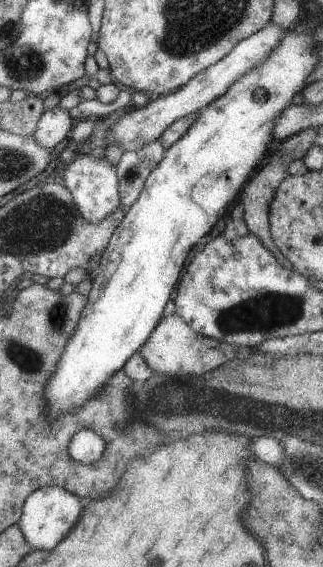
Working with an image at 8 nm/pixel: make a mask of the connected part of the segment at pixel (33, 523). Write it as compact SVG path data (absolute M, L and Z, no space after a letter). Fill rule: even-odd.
M42 486L31 493L22 508L22 517L18 524L30 549L32 551L53 549L71 529L84 505L87 505L85 500L59 486Z

